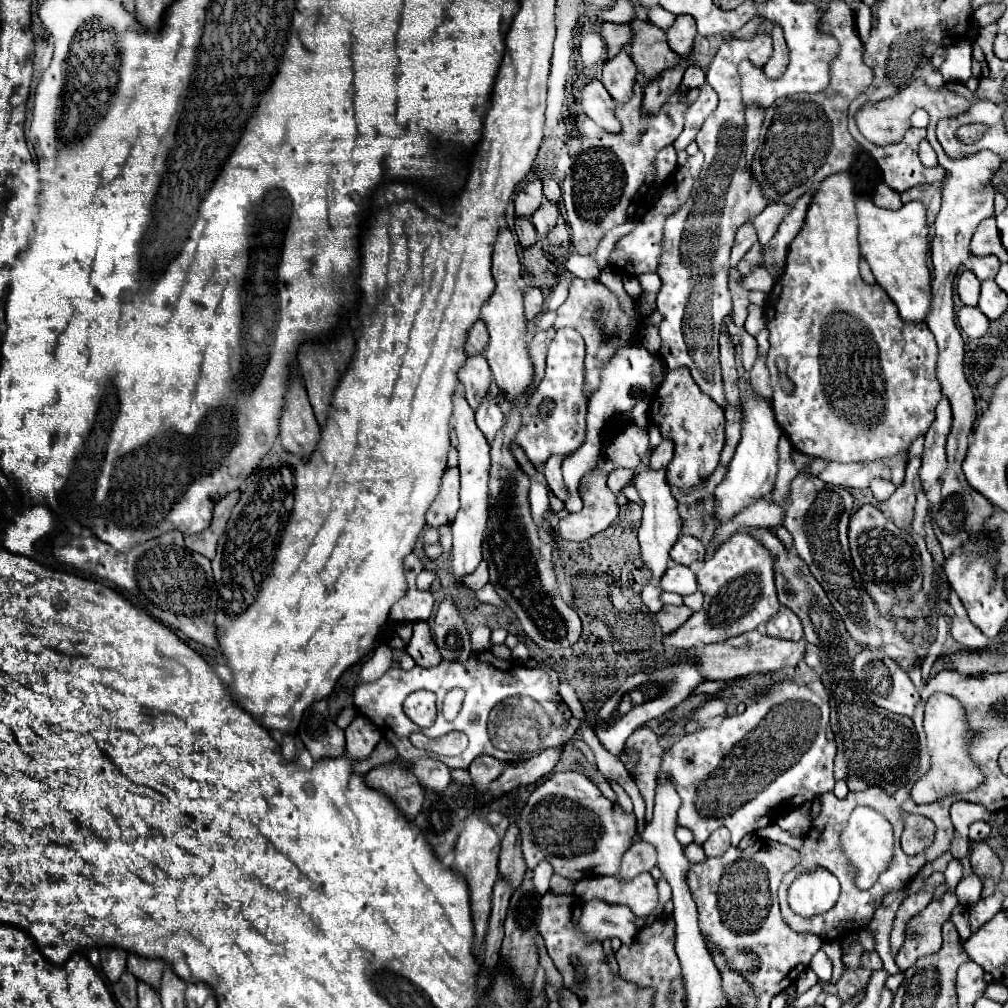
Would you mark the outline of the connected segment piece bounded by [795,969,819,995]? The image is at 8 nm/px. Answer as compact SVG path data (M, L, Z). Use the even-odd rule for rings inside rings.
M807 969L807 971L797 979L797 983L795 983L795 985L797 985L797 993L799 993L799 995L801 995L801 993L805 993L805 991L807 991L807 989L811 989L817 981L819 981L819 977L817 977L811 969Z

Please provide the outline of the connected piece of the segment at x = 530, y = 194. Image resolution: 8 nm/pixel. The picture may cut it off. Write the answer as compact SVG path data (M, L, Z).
M535 177L533 181L521 185L521 189L515 193L515 213L531 217L535 209L541 205L543 199L543 185L541 179Z

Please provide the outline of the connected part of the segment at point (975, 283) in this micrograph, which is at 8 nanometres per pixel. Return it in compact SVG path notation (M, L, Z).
M961 269L957 275L957 293L965 305L977 305L979 301L979 279L973 271Z

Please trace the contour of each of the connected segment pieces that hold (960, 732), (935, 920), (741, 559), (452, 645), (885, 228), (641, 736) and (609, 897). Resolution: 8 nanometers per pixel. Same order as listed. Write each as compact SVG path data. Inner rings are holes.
M935 693L929 697L925 705L925 735L931 755L931 767L911 789L911 799L915 803L928 804L949 795L965 793L969 787L977 787L983 781L981 771L967 753L969 725L957 699L943 693Z
M945 893L939 901L931 901L923 913L907 923L907 931L915 931L915 939L905 939L895 963L901 971L907 971L923 955L937 953L941 949L941 927L951 919L953 909L959 905L955 893Z
M735 533L715 551L711 559L703 561L697 567L697 583L701 593L705 595L703 609L693 613L689 621L675 633L665 635L665 647L691 649L725 641L729 637L757 629L779 611L779 599L773 581L773 559L769 551L759 545L759 541L755 541L749 533Z
M451 599L441 601L435 613L433 639L443 661L467 661L471 657L469 631Z
M857 197L859 243L861 255L867 259L877 283L897 303L899 315L905 321L923 321L929 313L931 287L927 267L927 225L925 207L919 201L907 203L897 211L877 207L869 197Z
M647 727L637 729L627 739L627 743L635 749L635 753L639 753L639 765L635 765L635 773L631 773L631 777L635 779L635 785L639 787L647 803L647 819L651 821L653 797L657 789L657 775L659 775L659 763L661 763L663 749L659 745L659 737Z
M641 873L635 879L631 879L631 881L619 881L617 877L613 876L584 878L576 882L574 894L583 901L603 899L603 901L607 901L609 904L627 905L627 907L631 907L631 911L637 917L653 913L653 909L657 905L657 887L655 887L655 881L653 881L651 873Z

